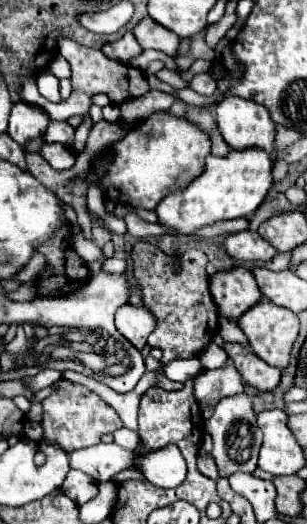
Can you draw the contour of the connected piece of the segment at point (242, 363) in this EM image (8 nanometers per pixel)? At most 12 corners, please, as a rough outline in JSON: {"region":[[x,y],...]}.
{"region":[[224,342],[246,384],[260,392],[278,386],[282,372],[238,342]]}

